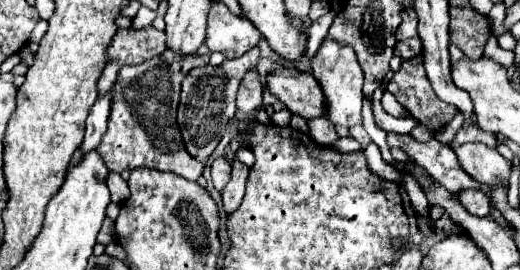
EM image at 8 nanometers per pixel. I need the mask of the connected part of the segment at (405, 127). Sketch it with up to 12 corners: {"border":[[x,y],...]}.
{"border":[[379,85],[372,95],[376,124],[386,132],[409,134],[418,122],[395,118],[382,107]]}

